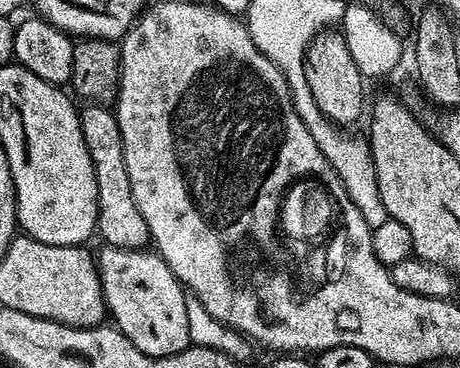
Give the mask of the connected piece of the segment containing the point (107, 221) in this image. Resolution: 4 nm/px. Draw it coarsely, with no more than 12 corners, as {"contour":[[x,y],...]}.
{"contour":[[86,104],[78,119],[98,193],[97,237],[151,245],[132,200],[117,113]]}

